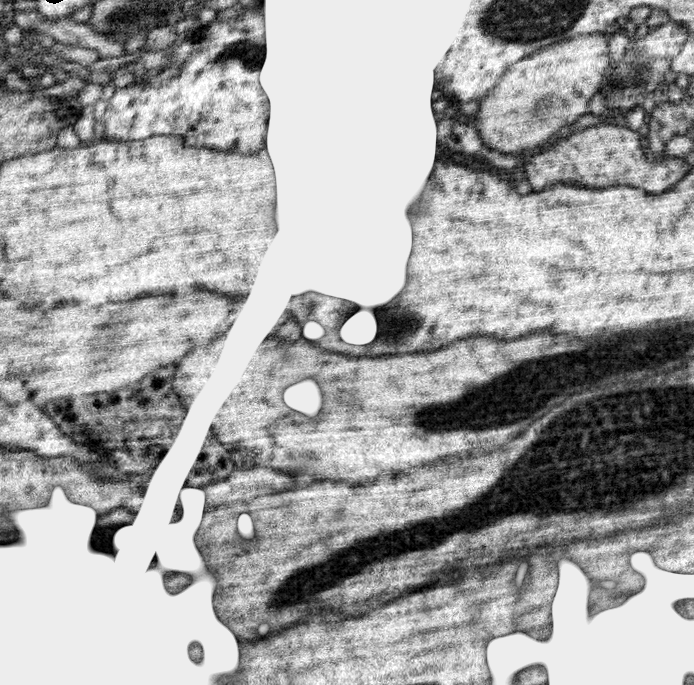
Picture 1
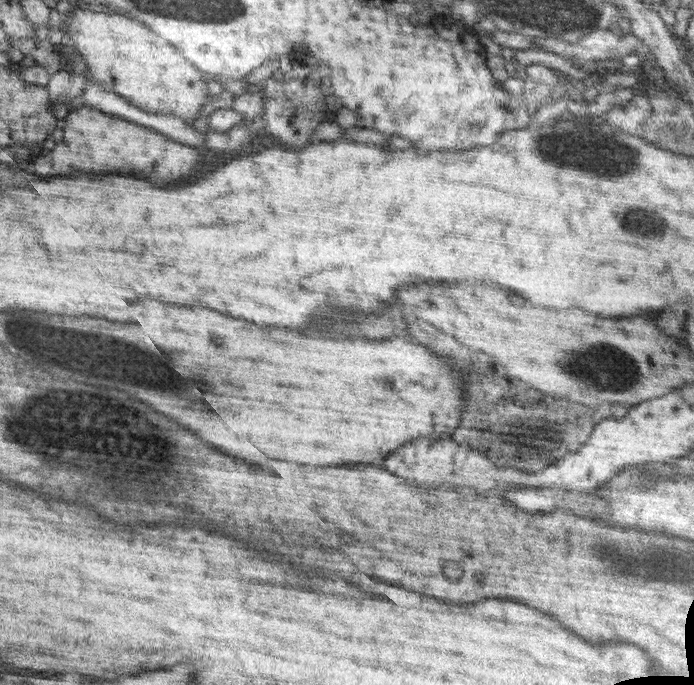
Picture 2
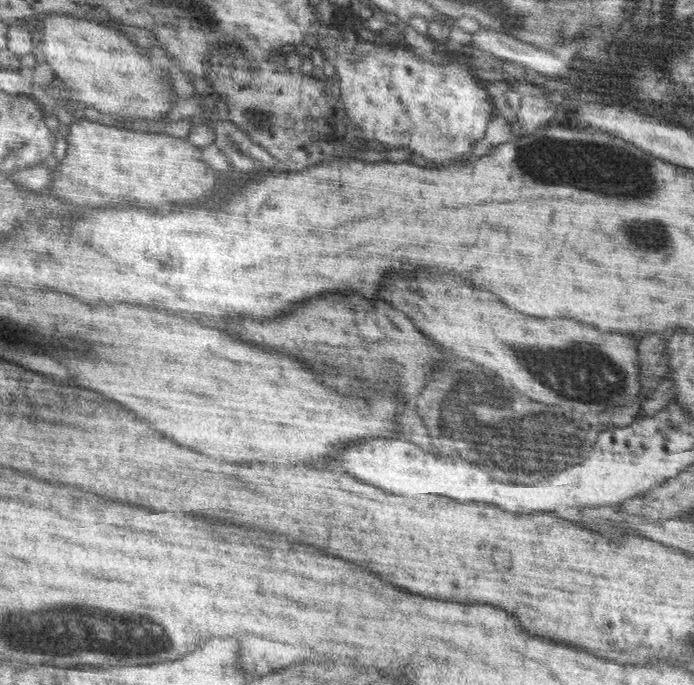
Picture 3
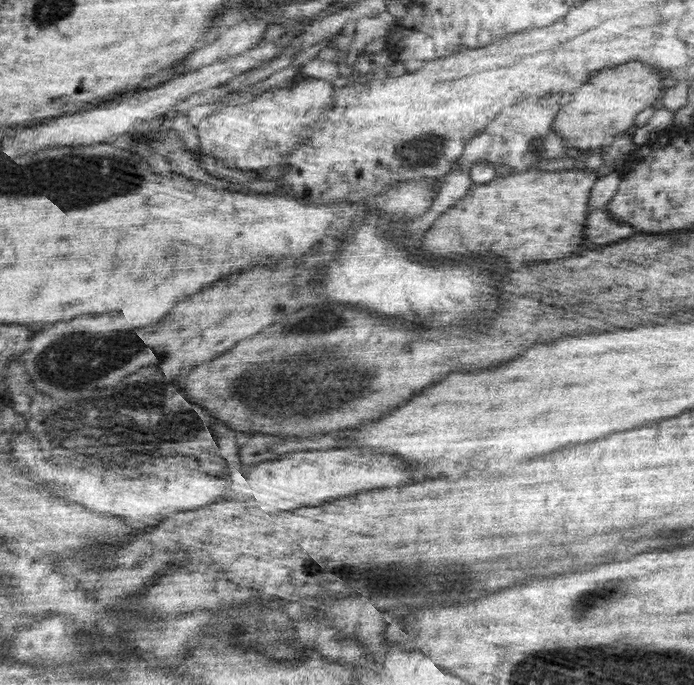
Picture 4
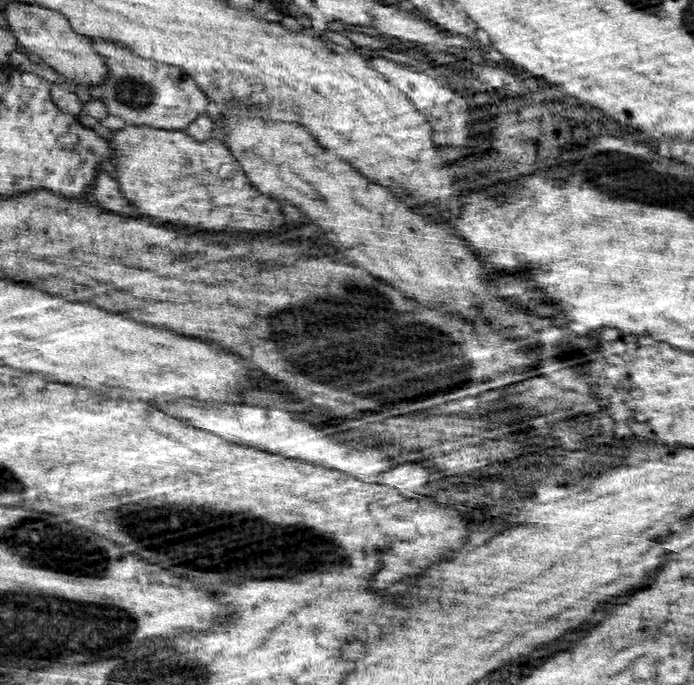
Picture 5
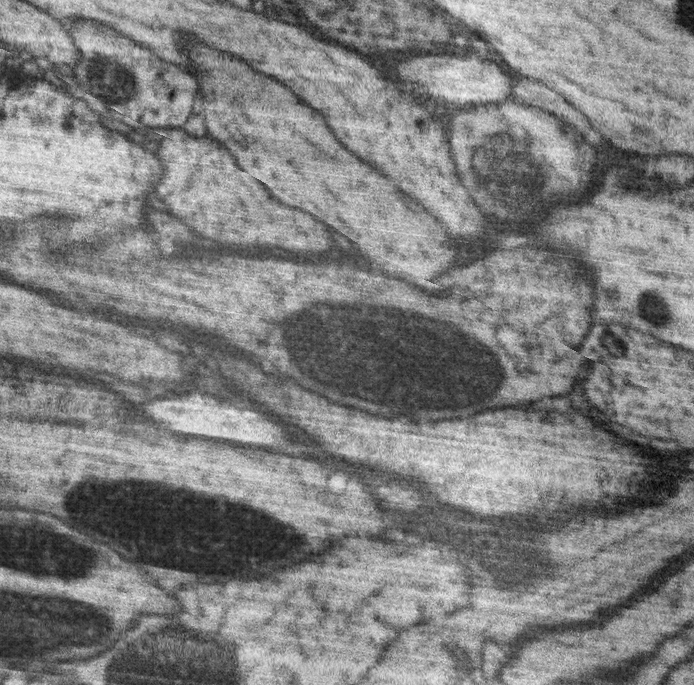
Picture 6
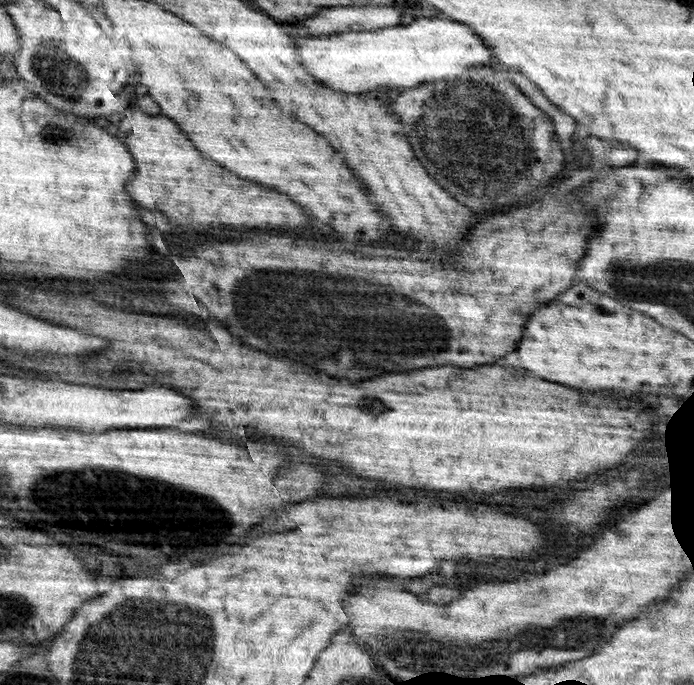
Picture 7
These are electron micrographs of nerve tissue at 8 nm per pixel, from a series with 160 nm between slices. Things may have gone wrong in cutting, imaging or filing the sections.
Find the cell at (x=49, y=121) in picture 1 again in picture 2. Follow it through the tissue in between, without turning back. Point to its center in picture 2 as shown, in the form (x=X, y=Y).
(x=677, y=128)

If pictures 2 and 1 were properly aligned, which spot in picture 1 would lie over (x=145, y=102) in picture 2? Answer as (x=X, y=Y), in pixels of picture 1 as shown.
(x=555, y=121)

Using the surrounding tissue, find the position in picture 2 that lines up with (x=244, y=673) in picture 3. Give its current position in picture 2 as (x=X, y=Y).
(x=239, y=684)

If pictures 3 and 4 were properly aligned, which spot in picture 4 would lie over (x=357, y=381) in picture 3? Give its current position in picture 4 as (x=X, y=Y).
(x=305, y=406)

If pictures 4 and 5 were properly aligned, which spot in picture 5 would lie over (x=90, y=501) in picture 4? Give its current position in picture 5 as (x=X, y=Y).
(x=553, y=503)

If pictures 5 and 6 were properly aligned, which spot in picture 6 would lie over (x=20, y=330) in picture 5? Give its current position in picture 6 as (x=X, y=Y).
(x=38, y=337)

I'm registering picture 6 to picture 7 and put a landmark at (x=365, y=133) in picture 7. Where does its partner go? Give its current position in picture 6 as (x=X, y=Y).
(x=409, y=161)

